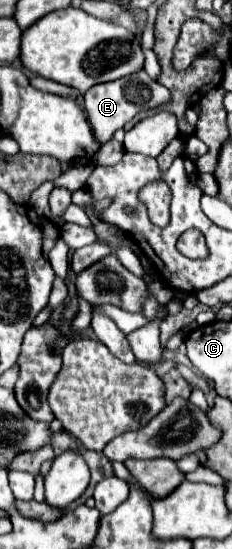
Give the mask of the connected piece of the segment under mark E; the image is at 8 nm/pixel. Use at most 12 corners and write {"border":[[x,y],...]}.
{"border":[[145,70],[85,92],[87,122],[109,142],[137,112],[169,102]]}

